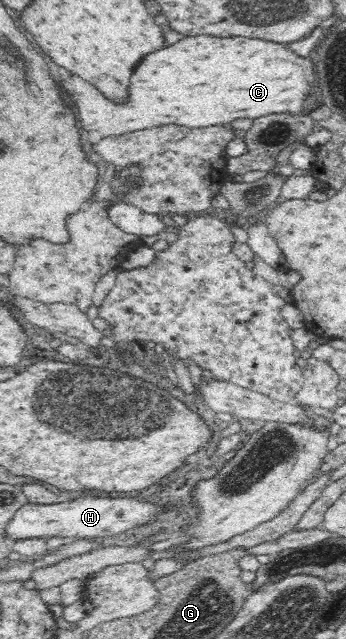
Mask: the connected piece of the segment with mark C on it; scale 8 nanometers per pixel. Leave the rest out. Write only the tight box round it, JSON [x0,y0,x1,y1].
[58,35,316,137]

